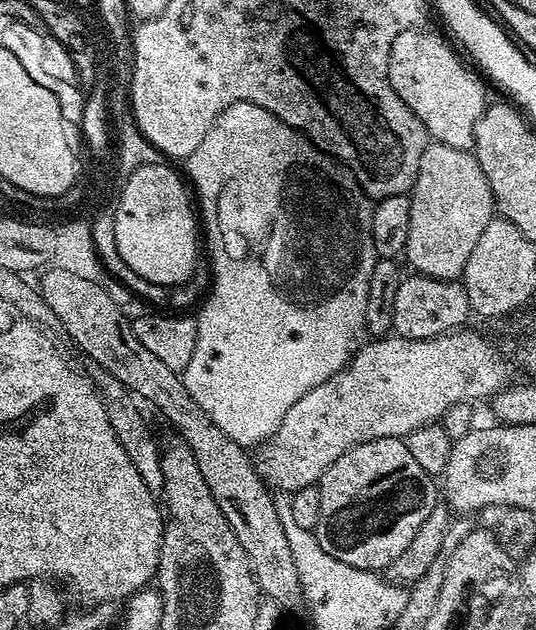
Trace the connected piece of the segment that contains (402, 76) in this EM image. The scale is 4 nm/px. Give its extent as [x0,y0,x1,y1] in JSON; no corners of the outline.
[389,29,487,151]

